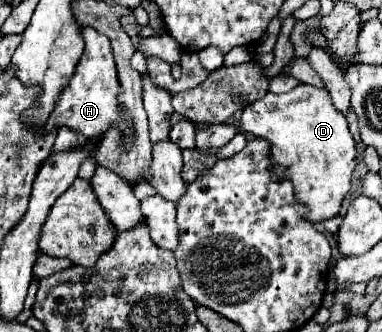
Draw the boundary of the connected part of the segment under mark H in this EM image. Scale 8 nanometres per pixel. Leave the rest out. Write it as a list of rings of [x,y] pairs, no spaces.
[[[91,27],[83,29],[83,39],[85,39],[83,57],[81,57],[69,85],[61,93],[59,103],[55,105],[53,113],[49,115],[45,127],[49,127],[47,131],[67,127],[71,131],[87,135],[87,139],[101,139],[113,125],[123,135],[125,149],[131,149],[131,145],[135,143],[135,127],[133,127],[129,117],[119,117],[121,115],[119,113],[121,87],[117,81],[119,77],[117,77],[117,67],[113,61],[111,41]]]

